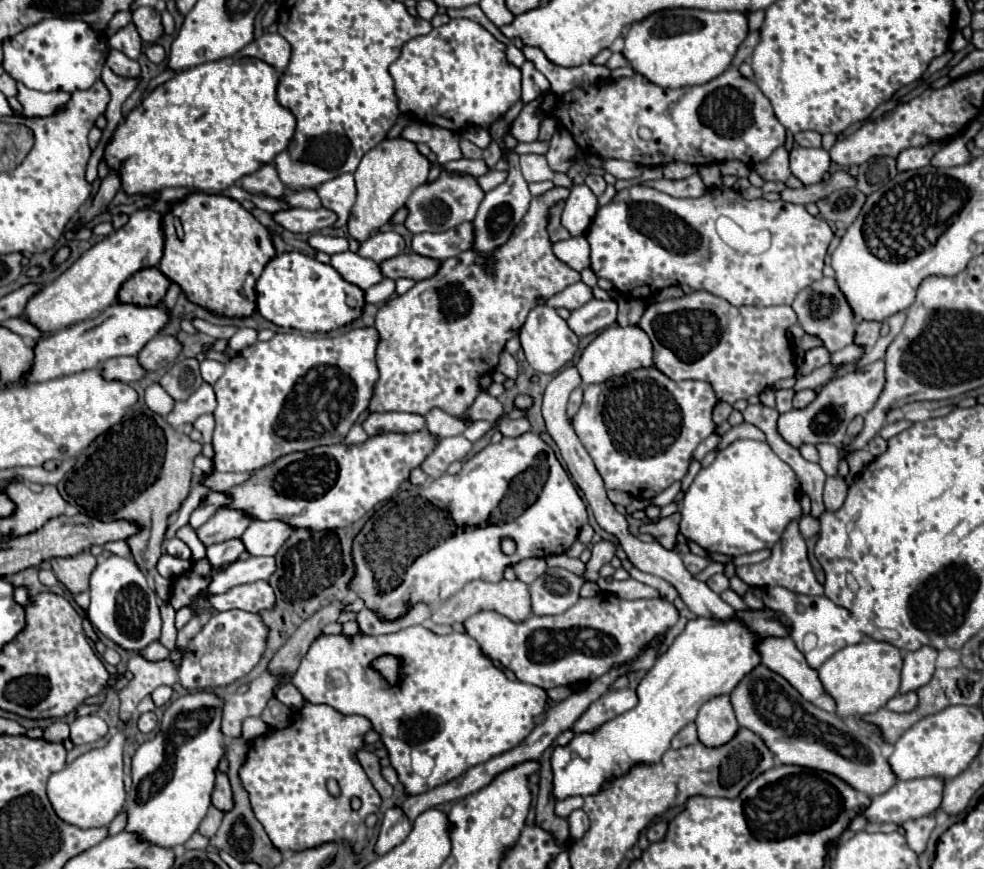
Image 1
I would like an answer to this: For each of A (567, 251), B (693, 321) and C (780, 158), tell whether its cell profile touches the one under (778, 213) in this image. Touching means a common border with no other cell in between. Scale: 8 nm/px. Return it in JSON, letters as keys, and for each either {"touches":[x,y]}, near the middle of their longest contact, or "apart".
{"A":{"touches":[588,250]},"B":{"touches":[739,305]},"C":"apart"}

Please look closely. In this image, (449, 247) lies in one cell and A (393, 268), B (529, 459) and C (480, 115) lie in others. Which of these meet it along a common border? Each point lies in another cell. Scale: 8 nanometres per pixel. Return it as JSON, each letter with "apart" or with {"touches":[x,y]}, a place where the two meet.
{"A":{"touches":[425,256]},"B":"apart","C":"apart"}

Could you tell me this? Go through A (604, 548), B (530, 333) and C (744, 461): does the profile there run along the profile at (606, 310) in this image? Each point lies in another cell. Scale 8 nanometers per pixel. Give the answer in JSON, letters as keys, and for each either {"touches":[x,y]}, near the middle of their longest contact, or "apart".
{"A":"apart","B":{"touches":[571,329]},"C":"apart"}

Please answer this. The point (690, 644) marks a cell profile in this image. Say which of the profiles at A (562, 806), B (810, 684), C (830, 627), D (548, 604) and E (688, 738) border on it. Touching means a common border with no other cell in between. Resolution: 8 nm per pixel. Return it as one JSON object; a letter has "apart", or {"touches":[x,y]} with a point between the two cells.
{"A":{"touches":[572,795]},"B":{"touches":[768,638]},"C":{"touches":[772,609]},"D":"apart","E":{"touches":[679,730]}}

